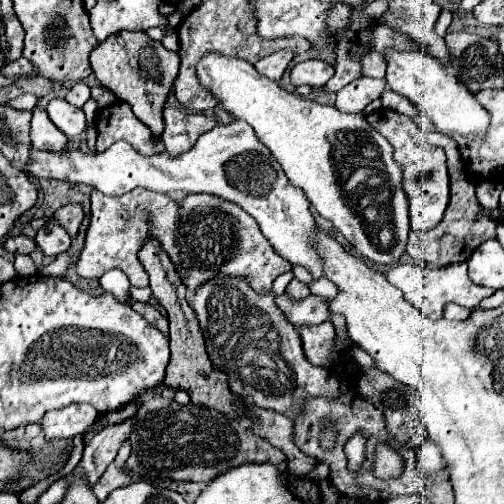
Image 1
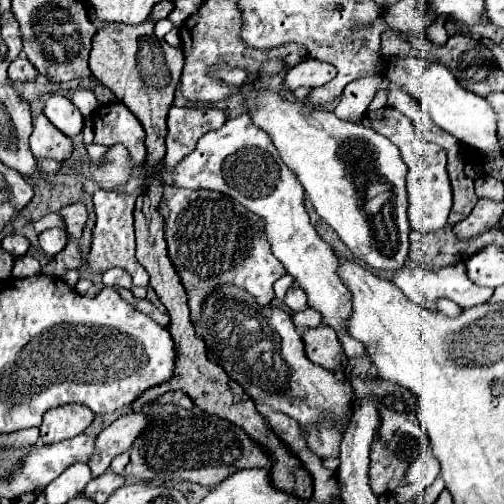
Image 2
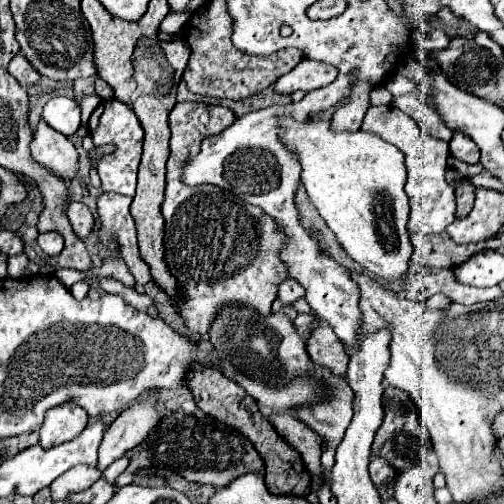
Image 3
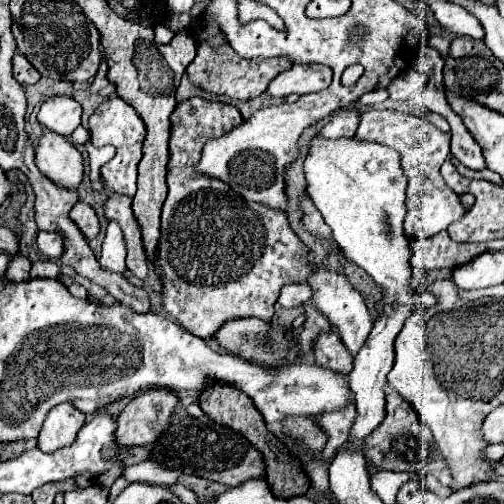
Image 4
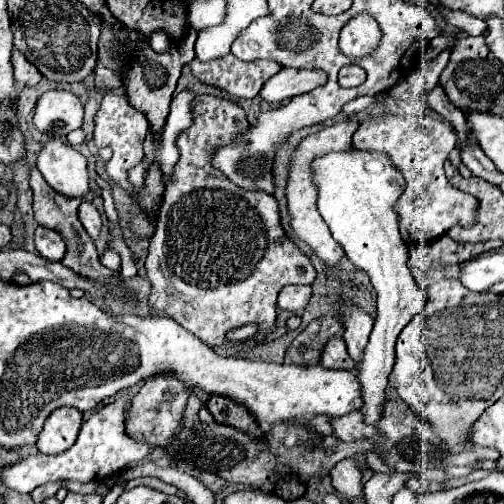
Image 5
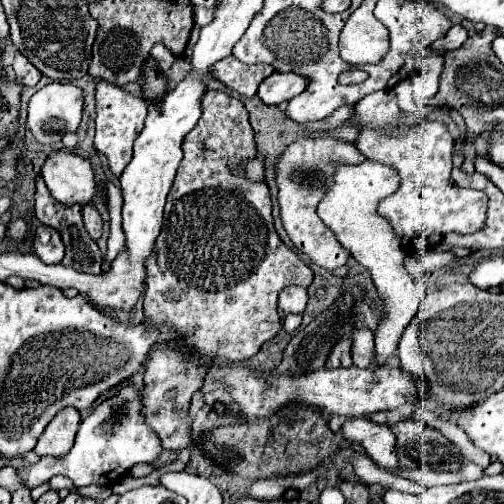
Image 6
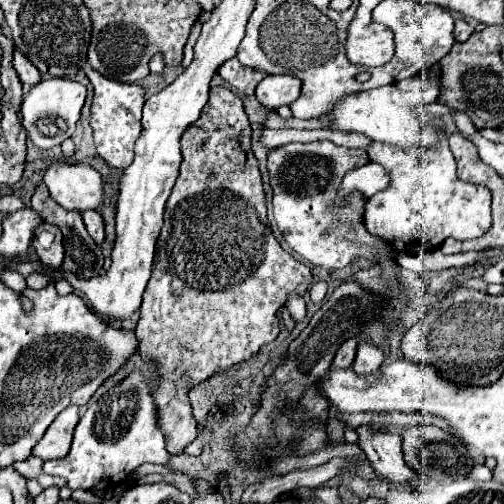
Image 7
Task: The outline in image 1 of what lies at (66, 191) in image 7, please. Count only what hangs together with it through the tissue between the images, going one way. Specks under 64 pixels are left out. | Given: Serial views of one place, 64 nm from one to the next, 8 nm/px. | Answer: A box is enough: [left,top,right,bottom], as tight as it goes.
[30,110,68,152]

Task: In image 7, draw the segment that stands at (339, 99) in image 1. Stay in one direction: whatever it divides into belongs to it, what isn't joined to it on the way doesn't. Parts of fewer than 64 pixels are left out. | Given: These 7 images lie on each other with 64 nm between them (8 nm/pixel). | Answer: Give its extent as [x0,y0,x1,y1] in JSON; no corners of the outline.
[268,140,390,270]

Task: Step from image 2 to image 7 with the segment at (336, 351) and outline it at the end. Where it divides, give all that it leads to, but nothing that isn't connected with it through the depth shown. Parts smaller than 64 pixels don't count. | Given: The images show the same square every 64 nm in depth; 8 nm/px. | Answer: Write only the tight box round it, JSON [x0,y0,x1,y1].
[332,338,358,368]

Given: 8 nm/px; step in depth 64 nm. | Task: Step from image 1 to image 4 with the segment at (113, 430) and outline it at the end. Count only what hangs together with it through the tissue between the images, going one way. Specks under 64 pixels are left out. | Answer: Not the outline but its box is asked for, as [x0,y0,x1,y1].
[116,388,180,446]

